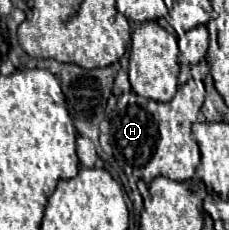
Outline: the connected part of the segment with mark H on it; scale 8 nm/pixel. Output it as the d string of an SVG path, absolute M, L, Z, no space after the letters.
M194 79L178 87L178 93L168 103L148 101L134 91L122 93L112 117L114 159L122 171L126 175L134 175L134 179L142 179L144 183L150 183L158 175L174 181L190 179L200 163L200 149L190 133L190 127L198 117L205 96L204 84Z

